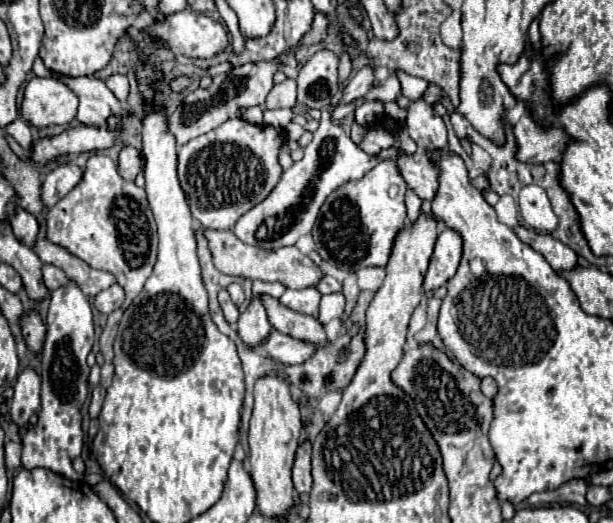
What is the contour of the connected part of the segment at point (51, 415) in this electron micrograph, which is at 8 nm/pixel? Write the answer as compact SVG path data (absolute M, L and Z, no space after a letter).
M68 280L62 288L50 294L50 310L46 318L48 334L42 350L42 406L38 422L26 432L22 440L22 466L24 468L48 468L70 480L80 480L72 468L72 460L80 456L84 446L82 414L80 408L88 398L88 364L86 356L94 342L92 308L74 280Z

